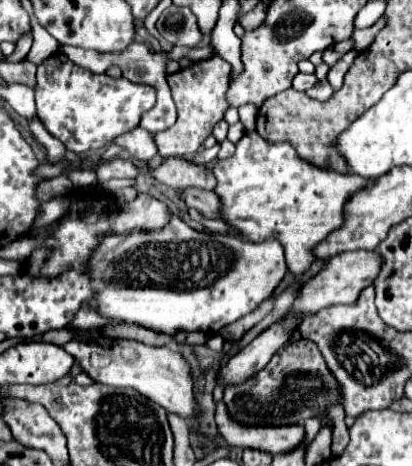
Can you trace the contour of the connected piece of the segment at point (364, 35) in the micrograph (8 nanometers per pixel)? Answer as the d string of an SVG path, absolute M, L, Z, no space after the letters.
M376 24L374 26L370 26L370 28L366 28L366 30L354 30L352 32L352 40L356 42L356 46L354 46L354 50L364 50L364 48L368 48L372 42L374 42L374 38L376 38L376 34L378 34L380 30L376 28Z

